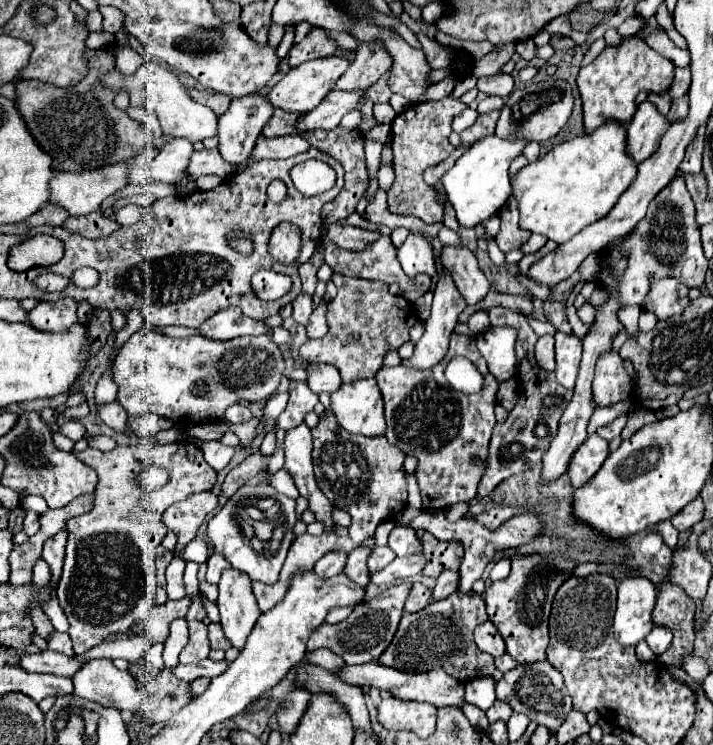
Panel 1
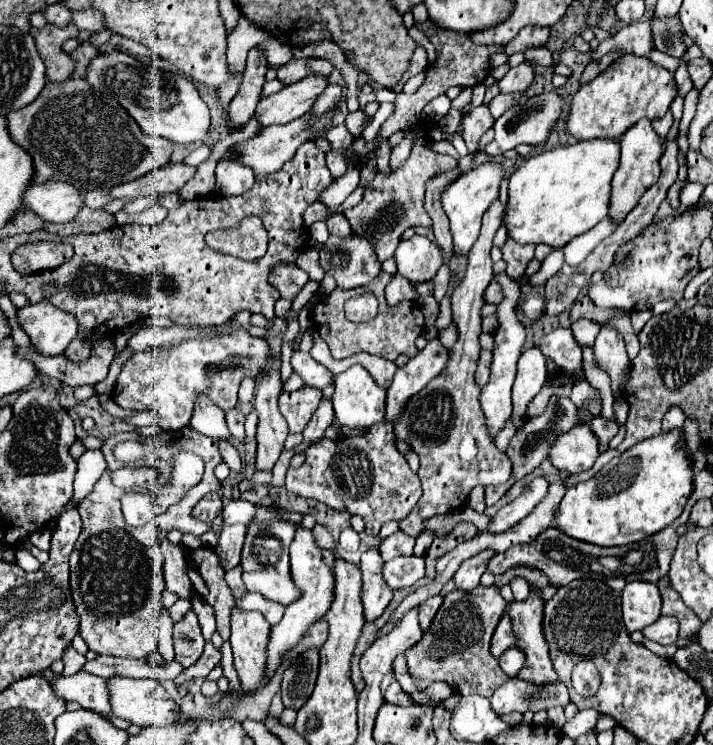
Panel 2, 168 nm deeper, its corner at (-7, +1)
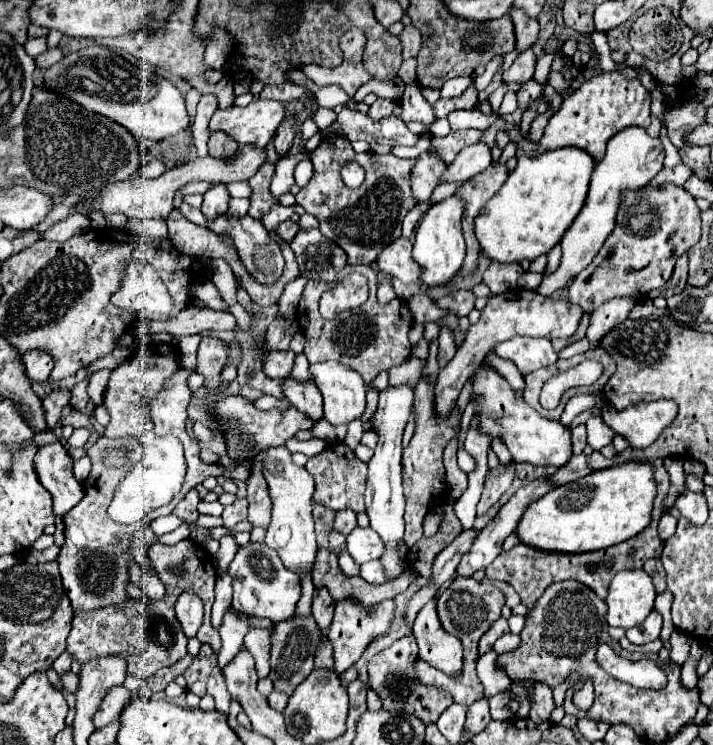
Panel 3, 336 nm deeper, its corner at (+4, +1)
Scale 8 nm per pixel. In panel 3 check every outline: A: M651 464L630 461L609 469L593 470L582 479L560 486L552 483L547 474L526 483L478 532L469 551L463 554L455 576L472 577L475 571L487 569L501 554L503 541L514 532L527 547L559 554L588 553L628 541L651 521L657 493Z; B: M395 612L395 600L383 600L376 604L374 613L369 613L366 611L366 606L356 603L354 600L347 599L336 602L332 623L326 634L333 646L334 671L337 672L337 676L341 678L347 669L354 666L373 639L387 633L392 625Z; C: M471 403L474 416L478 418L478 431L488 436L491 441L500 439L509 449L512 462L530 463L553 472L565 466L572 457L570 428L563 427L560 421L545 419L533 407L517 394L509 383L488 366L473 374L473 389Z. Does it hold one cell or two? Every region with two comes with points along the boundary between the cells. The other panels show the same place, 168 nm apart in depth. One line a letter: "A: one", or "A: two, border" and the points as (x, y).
A: two, border (556, 487), (543, 494), (527, 507), (520, 516), (514, 531)
B: one
C: one

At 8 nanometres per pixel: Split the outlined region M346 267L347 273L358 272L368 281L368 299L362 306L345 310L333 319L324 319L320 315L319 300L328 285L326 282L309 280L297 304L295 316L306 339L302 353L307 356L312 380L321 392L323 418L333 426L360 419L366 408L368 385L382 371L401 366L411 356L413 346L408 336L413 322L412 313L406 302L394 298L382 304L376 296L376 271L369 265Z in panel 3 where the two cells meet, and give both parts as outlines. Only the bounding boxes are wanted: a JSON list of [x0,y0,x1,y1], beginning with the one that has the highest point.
[[295,265,413,386],[309,361,369,426]]

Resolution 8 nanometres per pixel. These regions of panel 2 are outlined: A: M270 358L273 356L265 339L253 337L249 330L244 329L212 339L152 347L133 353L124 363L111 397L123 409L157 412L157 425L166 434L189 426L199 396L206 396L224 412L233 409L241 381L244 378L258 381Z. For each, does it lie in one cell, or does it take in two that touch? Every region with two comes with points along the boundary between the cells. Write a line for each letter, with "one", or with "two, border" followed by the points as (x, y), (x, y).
A: one

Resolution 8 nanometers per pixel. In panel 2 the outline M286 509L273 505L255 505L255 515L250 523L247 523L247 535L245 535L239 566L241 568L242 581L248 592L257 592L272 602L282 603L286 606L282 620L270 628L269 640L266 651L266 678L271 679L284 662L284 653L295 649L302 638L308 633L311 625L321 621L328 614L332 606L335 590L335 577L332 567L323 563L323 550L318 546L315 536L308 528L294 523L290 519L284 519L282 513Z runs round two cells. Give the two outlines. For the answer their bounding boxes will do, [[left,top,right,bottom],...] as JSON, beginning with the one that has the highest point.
[[239,504,301,606],[266,524,335,679]]

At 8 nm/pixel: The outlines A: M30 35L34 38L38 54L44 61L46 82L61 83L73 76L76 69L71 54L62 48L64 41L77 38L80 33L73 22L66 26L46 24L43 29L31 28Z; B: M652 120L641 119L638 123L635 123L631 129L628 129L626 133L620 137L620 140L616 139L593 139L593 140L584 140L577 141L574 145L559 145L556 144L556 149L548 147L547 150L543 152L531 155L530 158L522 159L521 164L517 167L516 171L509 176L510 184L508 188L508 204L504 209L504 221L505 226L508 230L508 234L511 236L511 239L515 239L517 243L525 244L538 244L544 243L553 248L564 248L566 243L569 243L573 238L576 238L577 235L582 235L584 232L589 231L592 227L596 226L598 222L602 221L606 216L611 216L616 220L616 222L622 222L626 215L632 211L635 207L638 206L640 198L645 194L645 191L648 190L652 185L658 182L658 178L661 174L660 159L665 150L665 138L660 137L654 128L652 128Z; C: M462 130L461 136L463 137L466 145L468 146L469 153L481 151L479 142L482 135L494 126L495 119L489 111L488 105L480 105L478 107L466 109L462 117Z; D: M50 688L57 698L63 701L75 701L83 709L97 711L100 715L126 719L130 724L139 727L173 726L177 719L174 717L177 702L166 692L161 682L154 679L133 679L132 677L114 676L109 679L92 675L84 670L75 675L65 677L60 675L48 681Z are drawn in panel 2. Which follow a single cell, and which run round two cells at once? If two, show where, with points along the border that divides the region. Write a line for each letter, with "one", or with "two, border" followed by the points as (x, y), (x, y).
A: one
B: two, border (619, 140), (620, 156), (611, 179), (609, 215)
C: one
D: two, border (107, 680), (107, 700), (111, 714)

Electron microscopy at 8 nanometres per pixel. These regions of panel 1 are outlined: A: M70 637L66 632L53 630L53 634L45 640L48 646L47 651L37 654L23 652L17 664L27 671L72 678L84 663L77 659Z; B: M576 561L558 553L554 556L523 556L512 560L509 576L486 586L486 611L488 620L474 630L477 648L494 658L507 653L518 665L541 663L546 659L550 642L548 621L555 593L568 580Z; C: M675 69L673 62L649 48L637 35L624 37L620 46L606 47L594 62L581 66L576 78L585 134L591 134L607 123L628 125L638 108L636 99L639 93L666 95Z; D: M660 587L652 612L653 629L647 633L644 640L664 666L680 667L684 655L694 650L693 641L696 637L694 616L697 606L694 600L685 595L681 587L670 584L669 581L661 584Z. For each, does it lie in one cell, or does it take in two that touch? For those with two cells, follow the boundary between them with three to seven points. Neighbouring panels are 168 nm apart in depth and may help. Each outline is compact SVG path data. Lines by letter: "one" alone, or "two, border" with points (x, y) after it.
A: two, border (48, 650), (52, 649), (54, 651), (62, 651), (68, 655), (74, 655)
B: two, border (488, 620), (494, 625), (502, 638), (506, 652)
C: one
D: two, border (653, 625), (663, 625), (671, 632), (672, 636), (668, 647), (658, 657)

